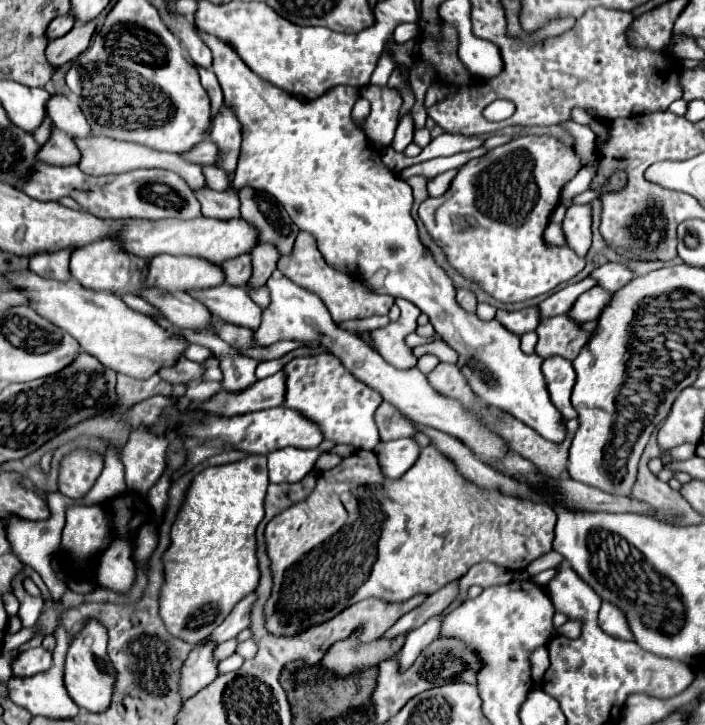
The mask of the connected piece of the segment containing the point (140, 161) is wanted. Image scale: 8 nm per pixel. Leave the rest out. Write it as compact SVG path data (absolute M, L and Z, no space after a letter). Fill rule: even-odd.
M92 136L88 140L76 140L80 152L82 152L82 160L80 160L80 170L88 176L104 176L104 174L118 174L118 172L130 172L136 168L164 168L164 170L172 170L176 174L180 174L190 188L208 188L206 186L206 178L202 174L202 166L190 164L186 160L182 160L178 154L170 154L170 152L158 152L140 144L128 144L128 142L120 142L120 140L108 140L102 136Z

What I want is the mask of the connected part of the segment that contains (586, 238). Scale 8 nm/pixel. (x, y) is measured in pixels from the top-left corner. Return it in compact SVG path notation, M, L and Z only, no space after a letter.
M588 204L570 206L566 210L564 222L562 222L562 234L564 234L566 246L572 248L576 252L576 256L584 258L588 248L590 248L590 238L592 238L590 224L592 224L592 218L590 218L590 206Z

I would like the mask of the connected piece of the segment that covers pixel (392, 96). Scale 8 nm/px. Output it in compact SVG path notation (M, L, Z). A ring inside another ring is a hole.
M366 86L362 90L362 96L366 96L372 104L370 118L366 120L366 134L372 142L388 146L394 138L394 130L400 116L400 92L390 86Z

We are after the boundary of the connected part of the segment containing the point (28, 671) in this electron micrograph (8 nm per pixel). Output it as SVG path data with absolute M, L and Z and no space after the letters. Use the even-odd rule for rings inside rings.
M30 648L30 650L21 651L10 664L12 676L32 676L48 670L53 666L52 652L46 648Z

